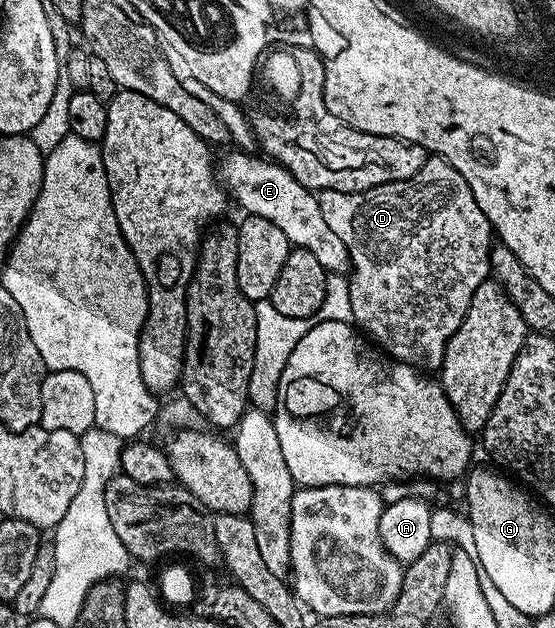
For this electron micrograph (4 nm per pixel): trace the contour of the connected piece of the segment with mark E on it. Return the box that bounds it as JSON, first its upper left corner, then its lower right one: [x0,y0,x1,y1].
[221,149,351,276]

